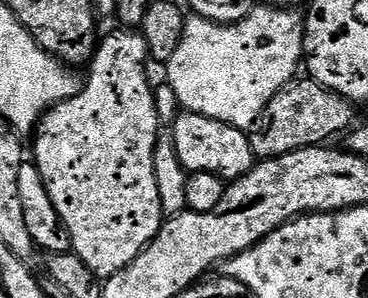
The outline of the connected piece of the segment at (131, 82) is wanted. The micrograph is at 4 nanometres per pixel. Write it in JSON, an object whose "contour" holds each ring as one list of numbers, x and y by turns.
{"contour":[[116,29,100,40,88,64,89,80,75,97,50,107,35,128,37,144,32,158,51,193,51,201,69,234,74,255,78,255,98,277,119,273,153,240,163,222,153,155,157,145,158,122,154,84,149,83,145,62,149,47,133,29]]}

